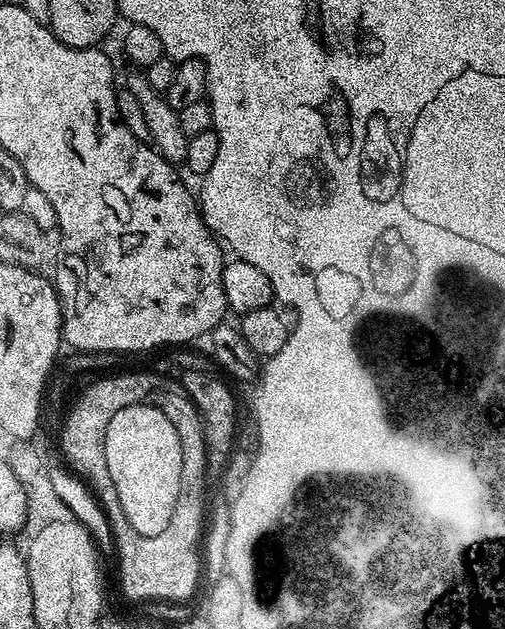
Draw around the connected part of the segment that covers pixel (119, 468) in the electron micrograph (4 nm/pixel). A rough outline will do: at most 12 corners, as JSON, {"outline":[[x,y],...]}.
{"outline":[[149,404],[120,408],[104,453],[130,529],[179,509],[180,439]]}

